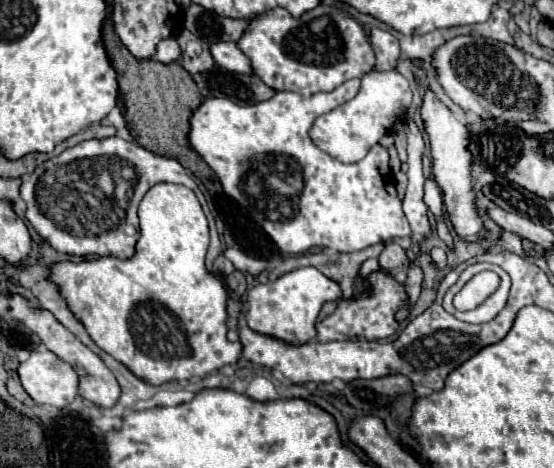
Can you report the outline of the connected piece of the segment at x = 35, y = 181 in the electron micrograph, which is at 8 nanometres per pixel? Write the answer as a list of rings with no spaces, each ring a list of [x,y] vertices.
[[[111,136],[79,142],[43,162],[23,178],[19,194],[27,204],[25,218],[57,252],[127,260],[135,254],[139,238],[137,206],[145,192],[159,182],[197,186],[175,158],[157,156],[137,142]]]

